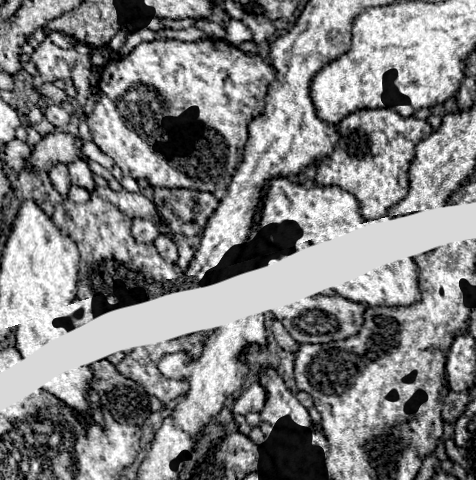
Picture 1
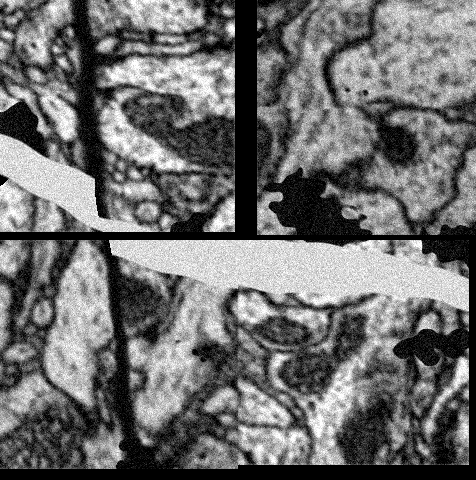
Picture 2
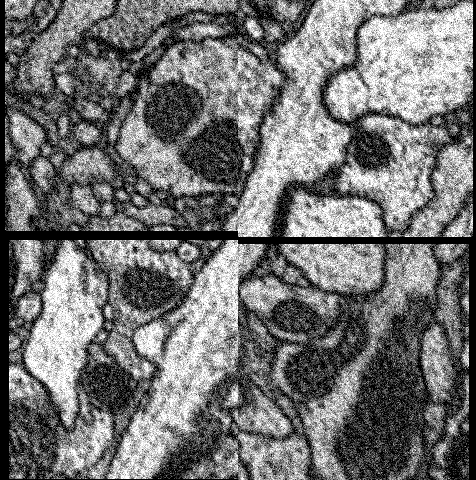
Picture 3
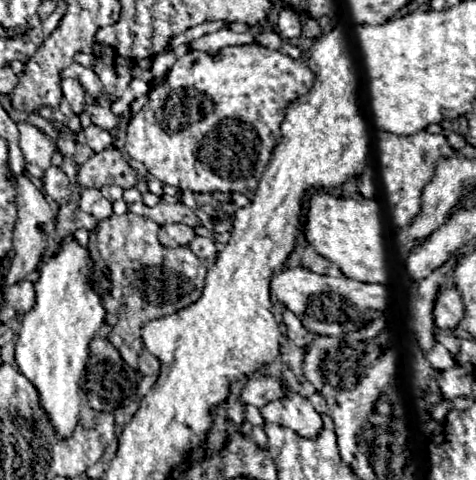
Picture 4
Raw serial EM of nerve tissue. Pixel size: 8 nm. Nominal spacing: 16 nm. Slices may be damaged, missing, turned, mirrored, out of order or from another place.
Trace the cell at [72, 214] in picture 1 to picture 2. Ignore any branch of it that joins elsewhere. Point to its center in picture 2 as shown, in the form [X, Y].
[130, 296]

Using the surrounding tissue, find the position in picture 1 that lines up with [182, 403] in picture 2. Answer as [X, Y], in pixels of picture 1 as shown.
[221, 405]

